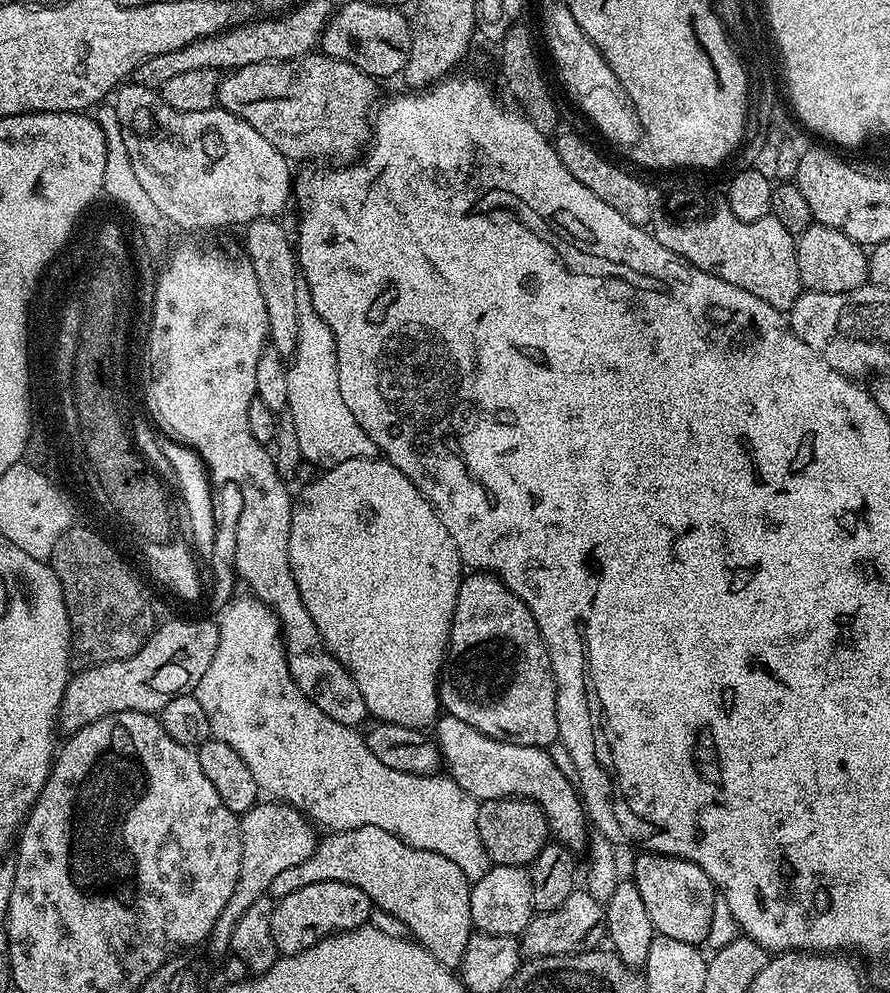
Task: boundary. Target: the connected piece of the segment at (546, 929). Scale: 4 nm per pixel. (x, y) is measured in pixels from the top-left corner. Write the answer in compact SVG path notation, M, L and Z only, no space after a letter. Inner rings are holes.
M573 890L570 898L558 906L558 910L533 915L526 930L520 933L520 950L525 957L573 956L576 952L586 952L597 947L599 940L605 939L604 904L595 900L587 890Z

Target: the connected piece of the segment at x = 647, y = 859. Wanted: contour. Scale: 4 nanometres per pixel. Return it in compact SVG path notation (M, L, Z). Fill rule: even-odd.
M645 851L639 855L632 864L630 879L638 886L638 894L642 894L642 903L646 906L646 914L650 914L653 929L666 938L678 938L678 942L703 945L703 940L712 932L716 904L718 908L718 893L706 870L677 856Z

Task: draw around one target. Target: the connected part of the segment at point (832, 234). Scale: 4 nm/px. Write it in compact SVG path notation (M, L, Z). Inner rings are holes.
M813 224L798 237L796 242L798 274L801 285L809 292L842 294L858 290L868 279L868 252L846 234L825 224Z

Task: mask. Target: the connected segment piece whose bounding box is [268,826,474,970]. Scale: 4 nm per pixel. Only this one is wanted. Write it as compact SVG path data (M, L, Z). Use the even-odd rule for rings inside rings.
M362 826L325 837L306 862L282 870L282 874L270 882L268 890L273 897L294 894L294 890L302 890L302 886L323 880L353 884L372 899L377 909L388 912L404 928L408 927L416 943L430 950L438 962L453 970L459 969L466 954L466 942L474 931L470 914L472 889L466 874L462 874L450 858L410 846L378 826Z

